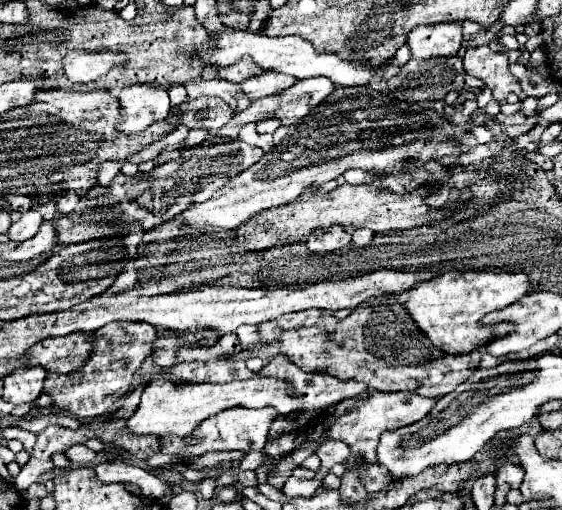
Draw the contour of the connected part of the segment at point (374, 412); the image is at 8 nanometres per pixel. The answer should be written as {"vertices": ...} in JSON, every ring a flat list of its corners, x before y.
{"vertices":[[374,391,374,395,364,405,348,411,346,415,342,415,340,419,336,419,332,423,332,427,328,429,328,435,332,439,338,439,338,441,348,443,350,449,352,449,352,455,348,457,346,465,352,463,358,455,368,461,368,471,362,475,362,483,364,483,364,487,366,487,368,493,380,491,380,489,384,489,390,483,390,477,386,473,386,469,376,465,376,447,378,447,380,433,386,431,386,429,398,429,398,427,404,427,404,425,410,425,410,423,420,421,434,407,434,403,436,403,436,399,414,395,414,393,406,393,406,391,402,391,402,393]]}

